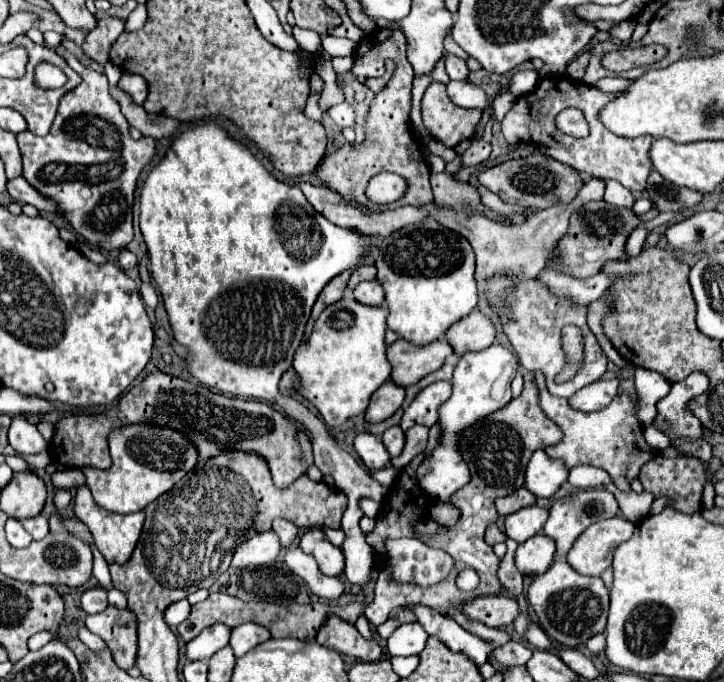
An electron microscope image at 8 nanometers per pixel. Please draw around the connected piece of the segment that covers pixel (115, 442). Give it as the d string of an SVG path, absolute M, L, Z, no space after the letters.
M133 425L113 431L109 449L113 457L111 469L101 471L85 467L83 473L87 477L87 487L91 489L95 503L113 513L143 511L151 501L169 491L177 481L181 481L199 459L195 447L187 439L181 439L181 435L177 435L175 431L151 425Z

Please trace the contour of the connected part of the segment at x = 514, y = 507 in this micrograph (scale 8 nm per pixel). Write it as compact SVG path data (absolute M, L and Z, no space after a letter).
M521 487L521 489L517 489L515 493L497 499L497 501L495 501L495 507L497 507L497 513L499 513L501 517L507 517L507 515L511 515L511 513L523 509L523 507L529 507L529 505L533 505L533 503L535 503L535 495L529 493L525 487Z

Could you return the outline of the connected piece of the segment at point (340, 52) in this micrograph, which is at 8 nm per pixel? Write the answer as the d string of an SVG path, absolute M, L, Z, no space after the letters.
M327 35L327 37L323 37L323 49L325 49L331 57L347 57L347 55L353 55L353 53L355 53L357 41Z

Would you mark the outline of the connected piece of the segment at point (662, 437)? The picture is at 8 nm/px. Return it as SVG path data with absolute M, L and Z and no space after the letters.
M649 423L649 425L645 427L645 441L647 441L651 447L657 447L659 451L663 451L663 449L667 449L667 447L671 445L669 437L667 437L661 429L657 429L655 423Z

